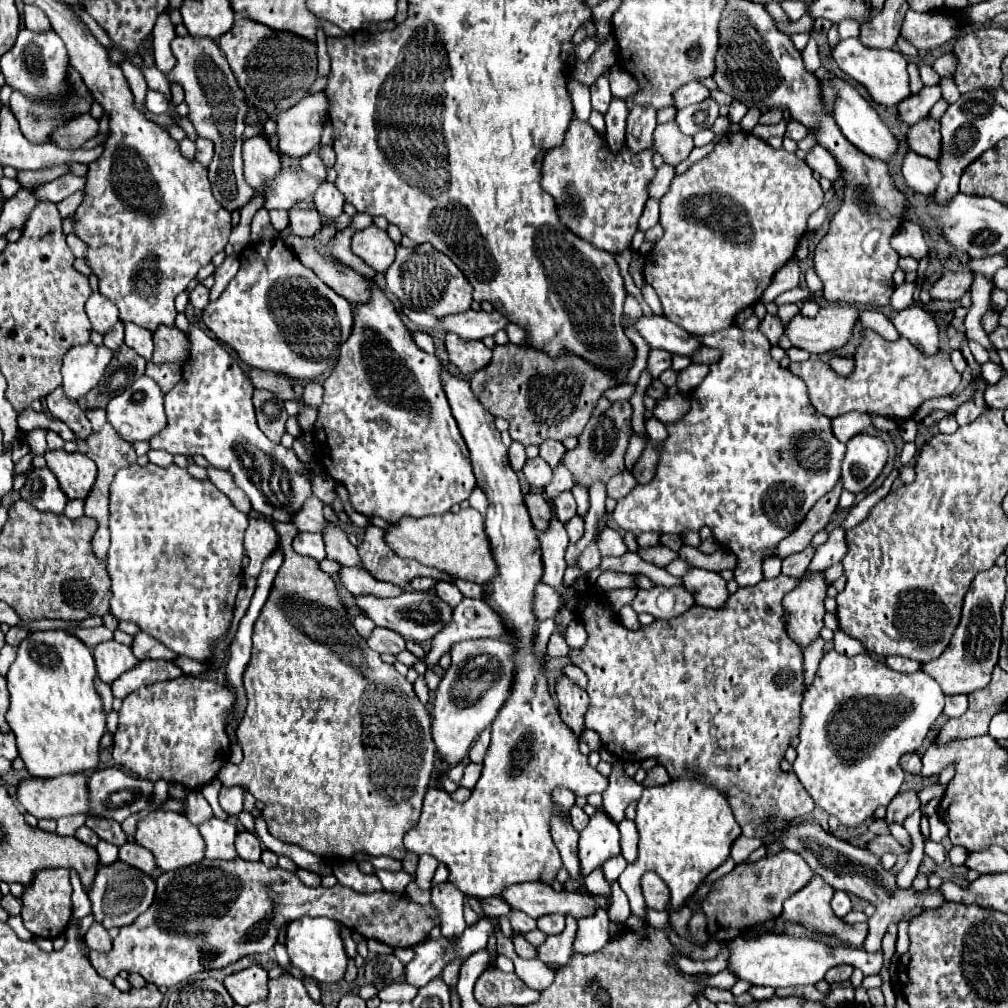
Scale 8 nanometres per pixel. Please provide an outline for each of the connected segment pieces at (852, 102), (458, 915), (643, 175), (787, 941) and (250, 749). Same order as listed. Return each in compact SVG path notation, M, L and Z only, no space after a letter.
M819 67L815 71L817 77L821 79L829 79L833 83L833 87L837 89L837 101L835 101L835 121L837 125L841 127L841 133L847 137L847 141L851 141L861 153L873 157L873 159L879 159L883 163L887 163L895 153L897 153L897 147L899 147L899 141L895 139L895 135L889 131L889 127L879 119L879 115L875 113L875 109L871 107L869 101L865 101L855 87L851 87L849 83L845 83L843 79L835 77L833 73L825 71L823 67Z
M441 883L431 889L431 901L441 913L441 935L445 939L461 937L467 927L463 919L463 893L451 883Z
M573 119L563 145L545 155L541 187L555 199L563 225L581 239L615 255L627 249L637 233L637 219L643 213L647 187L655 175L651 157L653 149L631 153L627 147L613 155L605 139L589 123Z
M763 935L757 941L745 941L737 937L729 941L731 947L731 961L729 969L737 973L739 979L751 981L753 985L769 985L769 987L791 987L791 985L815 985L825 977L831 967L837 965L851 965L863 971L863 975L877 975L883 967L883 951L867 953L865 949L857 947L829 947L821 941L807 939L807 937L789 937L789 935Z
M281 535L281 549L283 549L283 565L275 577L273 589L269 593L267 603L263 605L255 627L253 627L253 653L251 661L247 665L247 671L243 675L245 691L247 691L247 713L237 729L239 745L245 753L245 759L241 765L229 765L223 767L217 775L217 779L225 787L245 787L257 801L261 801L263 807L263 819L267 823L269 833L275 839L281 839L283 843L297 845L313 855L327 857L335 855L339 859L353 859L357 853L369 855L369 857L393 857L401 859L407 851L403 845L403 835L417 825L421 815L421 803L431 783L431 771L435 769L435 745L431 741L431 717L425 709L425 705L419 701L419 697L413 691L413 685L397 673L397 669L389 663L381 661L381 655L371 651L365 643L365 639L355 631L351 621L347 619L347 611L339 599L339 593L335 589L335 581L331 575L323 573L319 569L319 563L311 557L303 557L293 551L289 535Z

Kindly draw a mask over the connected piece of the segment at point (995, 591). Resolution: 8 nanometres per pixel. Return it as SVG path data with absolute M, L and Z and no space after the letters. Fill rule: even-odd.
M991 567L975 575L963 599L961 621L951 637L951 645L943 651L939 659L923 665L923 671L941 685L945 695L955 695L955 693L967 695L975 689L987 687L987 683L991 681L991 671L997 663L1001 645L1001 623L1003 623L1001 605L1005 601L1005 575L1007 575L1005 567ZM975 647L977 647L977 657L975 657Z

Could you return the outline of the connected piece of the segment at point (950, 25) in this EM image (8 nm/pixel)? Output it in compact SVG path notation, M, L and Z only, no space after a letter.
M907 11L901 27L901 35L913 43L917 49L931 51L941 47L943 43L951 41L955 37L955 31L959 27L959 19L955 21L941 11L931 13L915 13Z

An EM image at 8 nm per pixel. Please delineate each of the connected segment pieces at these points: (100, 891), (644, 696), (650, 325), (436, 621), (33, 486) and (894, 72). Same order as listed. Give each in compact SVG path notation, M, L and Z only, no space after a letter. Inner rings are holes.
M115 861L113 865L101 865L95 877L95 883L89 891L93 917L105 929L123 927L123 925L133 923L143 911L149 909L149 905L153 903L153 895L155 895L155 881L147 873L123 861Z
M779 575L777 579L765 579L755 587L741 587L737 593L733 593L727 601L725 609L701 609L699 613L699 621L689 621L687 627L691 627L689 633L683 633L681 629L675 631L673 627L673 619L671 621L653 621L647 627L641 627L639 631L631 631L623 625L617 623L615 615L609 611L607 605L601 603L599 595L581 593L581 599L577 603L577 619L581 619L581 623L587 629L587 643L583 649L573 649L569 653L569 657L573 659L573 663L589 677L589 685L587 685L587 695L591 697L591 705L589 711L585 715L585 725L587 729L595 729L595 733L599 733L603 747L613 753L619 761L623 763L633 763L633 761L645 761L649 757L655 757L661 765L665 765L667 773L671 777L679 777L679 773L687 767L693 765L697 769L703 771L705 779L709 781L709 785L717 787L719 791L723 791L731 803L733 815L739 821L743 835L745 837L757 837L757 839L765 839L769 833L781 831L788 825L803 823L803 815L809 815L811 811L812 820L817 821L824 830L828 830L829 814L811 801L809 793L803 789L803 785L799 783L799 779L793 773L785 773L781 771L779 763L785 755L785 749L789 747L791 739L795 735L799 735L799 725L801 725L801 701L803 701L803 693L805 693L805 667L803 667L803 653L799 653L799 645L795 645L795 641L791 641L791 637L787 637L787 633L783 633L783 597L787 595L787 591L791 591L795 587L795 583L799 583L799 579L791 579L787 575Z
M623 317L629 321L653 349L665 349L673 355L693 357L695 349L701 349L703 343L697 339L697 335L687 333L685 329L679 329L679 325L667 321L665 317L641 317L639 321L631 321L629 317Z
M403 591L399 597L355 597L355 605L361 613L365 613L377 627L391 629L399 633L403 639L411 641L427 641L433 639L447 621L451 621L451 607L441 601L433 591Z
M31 469L27 473L25 487L21 489L21 497L35 505L41 511L51 513L63 513L63 507L67 503L67 495L61 491L57 477L51 473L51 469Z
M851 37L851 39L843 39L835 47L833 59L837 61L837 65L843 73L847 73L851 79L855 79L859 85L863 85L867 89L867 93L871 95L871 99L883 107L893 107L893 105L901 103L907 95L911 95L907 59L905 59L905 55L901 55L895 49L883 49L883 51L867 49L861 45L859 37Z

